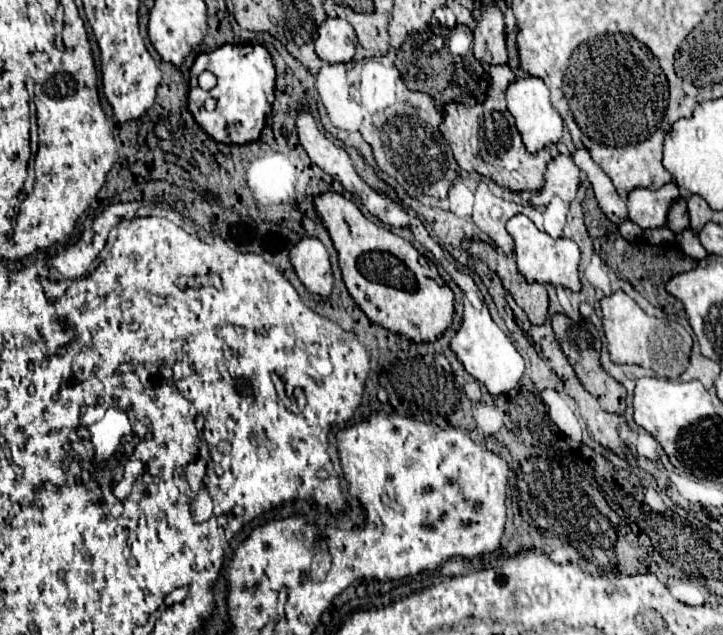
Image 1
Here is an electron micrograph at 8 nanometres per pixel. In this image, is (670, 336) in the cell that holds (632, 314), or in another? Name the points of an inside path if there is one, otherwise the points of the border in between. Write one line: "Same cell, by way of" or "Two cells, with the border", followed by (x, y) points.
Same cell, by way of (652, 323)

